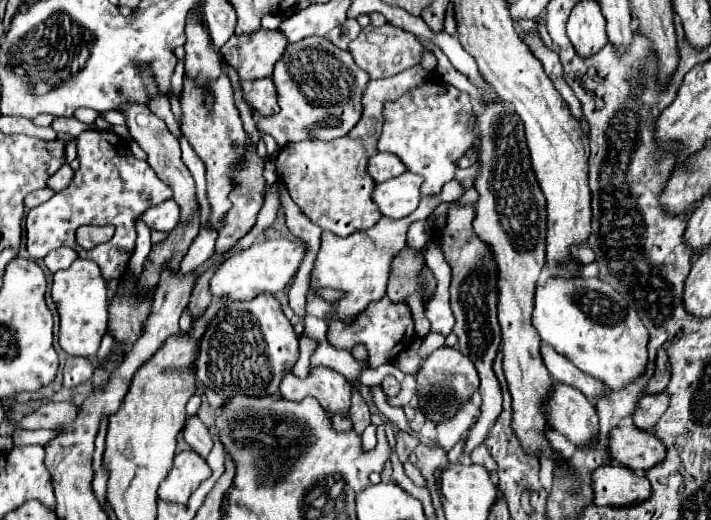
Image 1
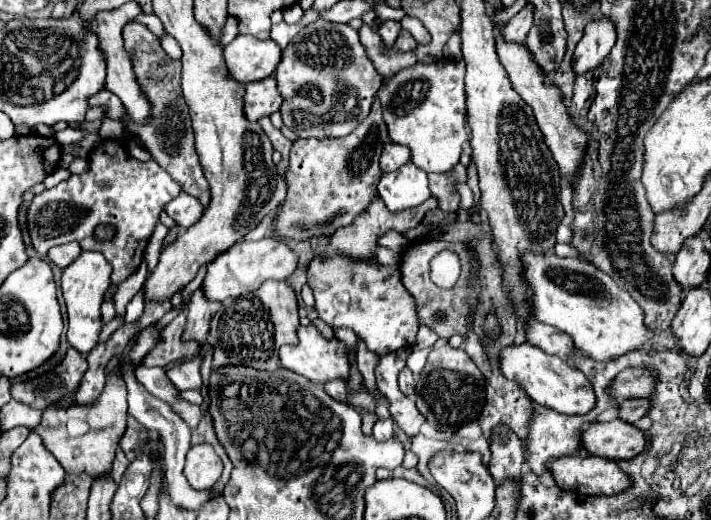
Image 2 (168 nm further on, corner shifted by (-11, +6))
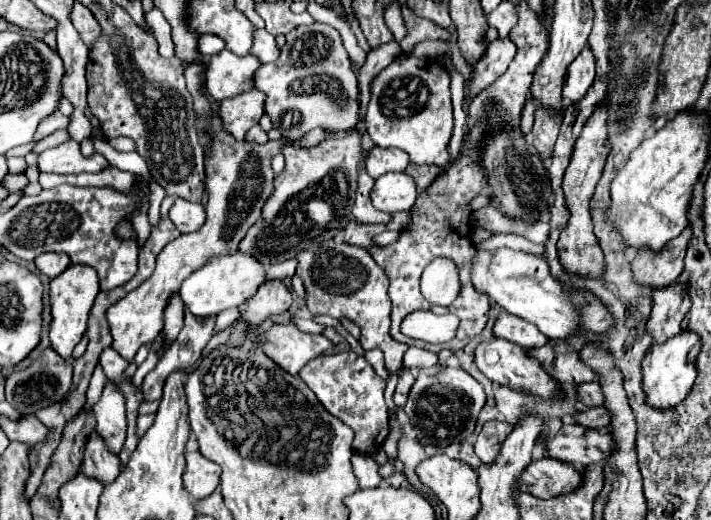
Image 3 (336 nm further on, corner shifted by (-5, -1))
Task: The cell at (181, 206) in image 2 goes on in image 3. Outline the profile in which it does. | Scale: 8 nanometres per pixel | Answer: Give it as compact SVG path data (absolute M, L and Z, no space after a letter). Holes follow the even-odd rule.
M177 198L173 208L169 210L169 218L179 228L179 232L195 232L205 222L205 208L197 202Z

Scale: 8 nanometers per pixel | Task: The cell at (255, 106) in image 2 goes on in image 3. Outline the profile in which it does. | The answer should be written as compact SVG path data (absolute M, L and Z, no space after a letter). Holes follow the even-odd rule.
M249 90L235 98L227 98L219 104L219 118L223 130L229 132L235 140L243 140L247 130L259 122L263 116L265 98L257 90Z

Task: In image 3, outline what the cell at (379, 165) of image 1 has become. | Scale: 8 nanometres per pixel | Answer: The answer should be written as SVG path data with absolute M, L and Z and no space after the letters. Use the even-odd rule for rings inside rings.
M373 146L373 150L367 154L365 168L371 178L379 178L385 172L403 172L409 164L409 154L399 148L379 148Z

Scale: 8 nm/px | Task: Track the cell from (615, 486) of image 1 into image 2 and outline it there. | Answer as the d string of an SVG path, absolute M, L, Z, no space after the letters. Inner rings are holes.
M563 457L551 461L551 473L565 491L581 495L615 495L631 487L631 477L605 457Z

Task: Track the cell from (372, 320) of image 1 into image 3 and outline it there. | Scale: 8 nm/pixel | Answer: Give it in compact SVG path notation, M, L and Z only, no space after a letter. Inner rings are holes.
M325 240L317 248L309 248L297 254L297 274L305 284L305 300L307 308L313 314L327 314L333 318L349 316L361 328L361 346L363 348L379 348L385 354L385 368L395 372L403 368L403 354L407 352L407 344L399 344L389 336L391 326L391 300L387 296L389 278L375 264L365 248L351 246L347 242Z

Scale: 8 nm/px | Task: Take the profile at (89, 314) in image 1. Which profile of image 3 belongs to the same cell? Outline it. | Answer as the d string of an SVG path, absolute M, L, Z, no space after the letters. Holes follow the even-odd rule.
M71 264L65 272L61 272L57 278L51 280L49 290L49 302L51 302L51 326L49 326L49 340L51 348L65 360L71 358L73 348L85 334L85 324L89 318L89 310L93 306L93 300L99 292L99 278L93 268L85 268L81 264Z

